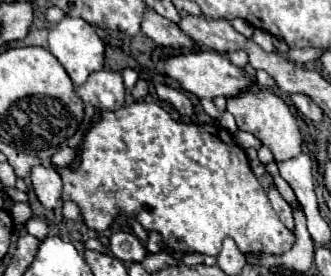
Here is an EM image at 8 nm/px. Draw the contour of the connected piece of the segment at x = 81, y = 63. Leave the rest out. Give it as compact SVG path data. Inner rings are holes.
M64 16L52 30L48 36L48 44L50 44L50 52L58 58L58 62L64 66L64 70L68 72L68 76L72 78L72 82L84 84L86 78L100 70L104 66L104 48L106 42L96 34L96 30L82 18L72 18L72 16Z

